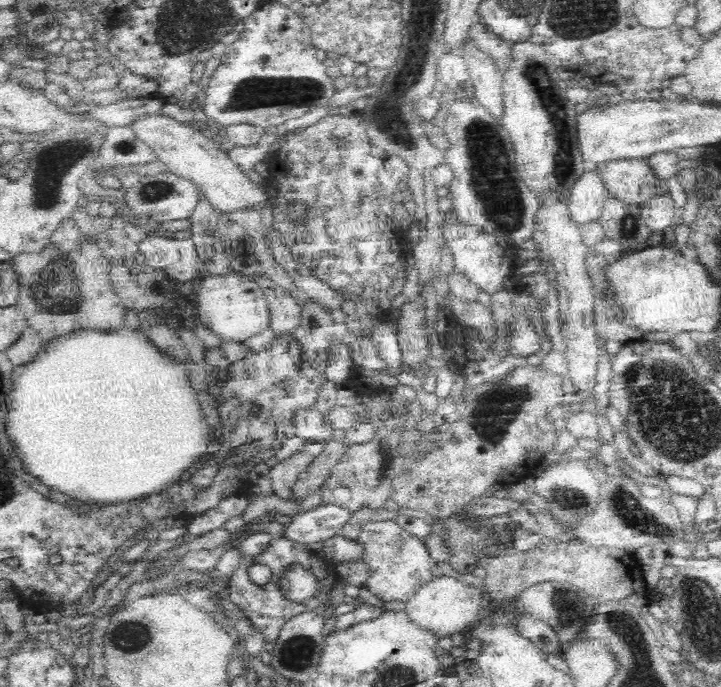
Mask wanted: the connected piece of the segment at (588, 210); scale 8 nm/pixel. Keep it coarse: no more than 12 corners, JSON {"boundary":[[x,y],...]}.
{"boundary":[[587,171],[570,189],[570,220],[598,222],[606,200],[600,175]]}

